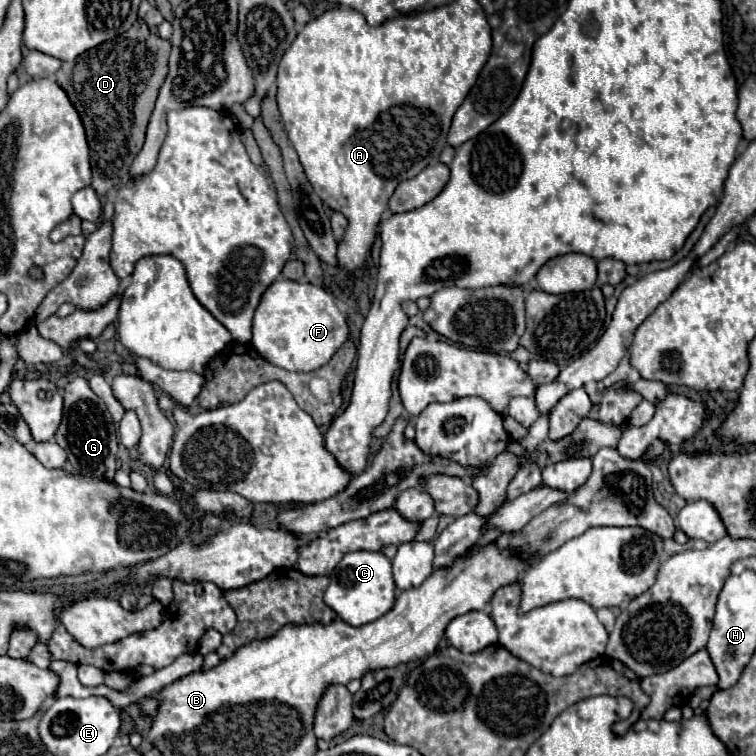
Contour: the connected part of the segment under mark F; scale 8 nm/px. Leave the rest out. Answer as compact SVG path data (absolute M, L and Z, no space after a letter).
M281 277L261 297L261 303L253 317L251 345L259 351L261 357L265 357L269 363L277 367L283 367L287 371L309 373L309 371L317 371L319 367L323 367L333 357L333 353L347 341L347 335L349 335L347 321L335 307L333 297L323 287L315 287L311 283L297 283L297 281Z

